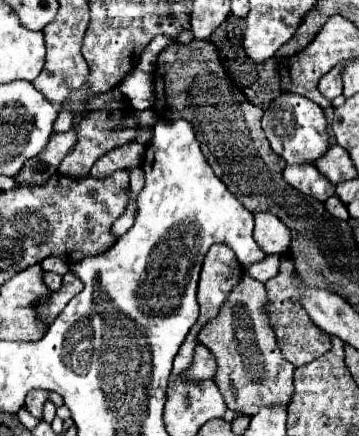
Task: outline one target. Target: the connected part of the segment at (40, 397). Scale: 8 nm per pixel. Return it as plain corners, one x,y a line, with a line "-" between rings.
32,390
32,392
28,392
28,396
26,396
26,410
32,414
32,416
36,416
38,420
42,420
42,406
44,406
44,402
48,400
48,390

